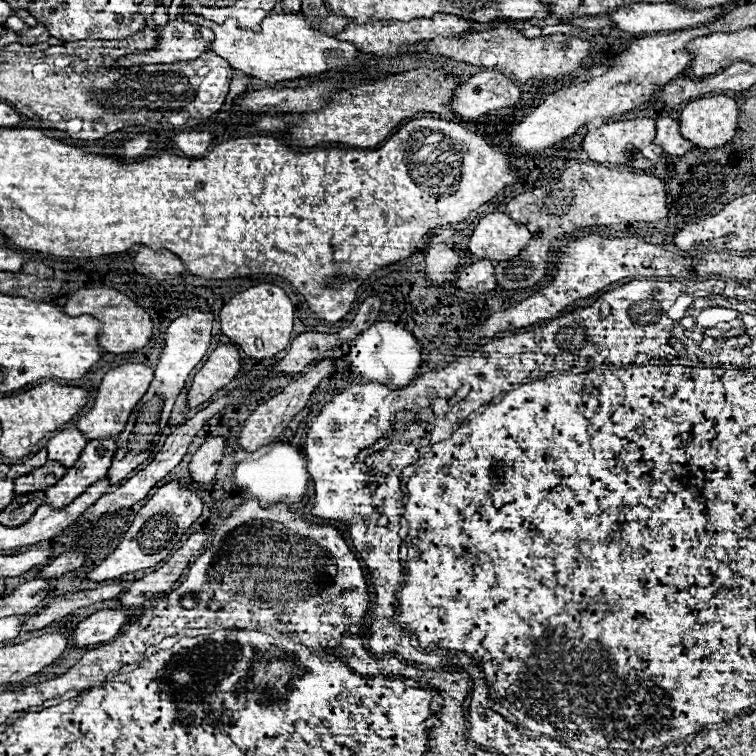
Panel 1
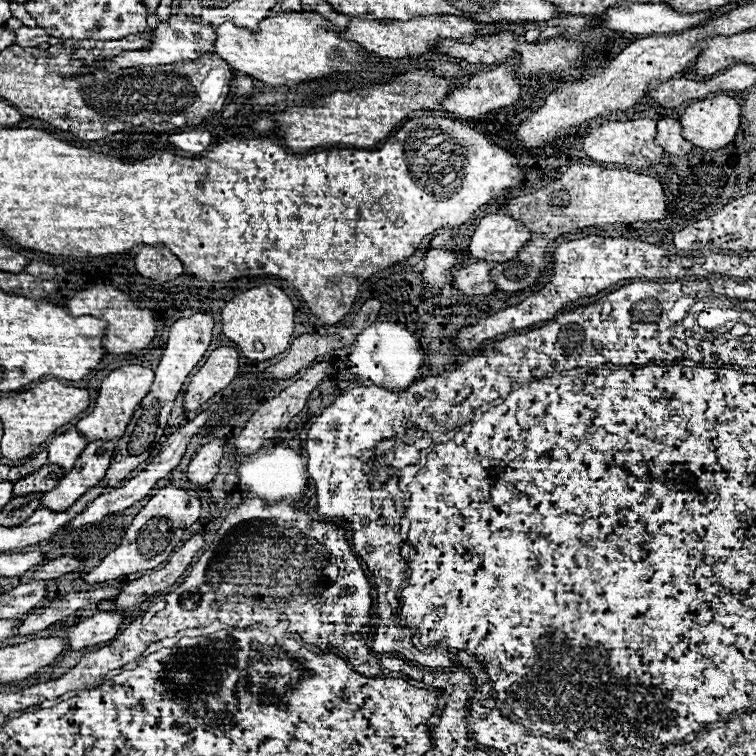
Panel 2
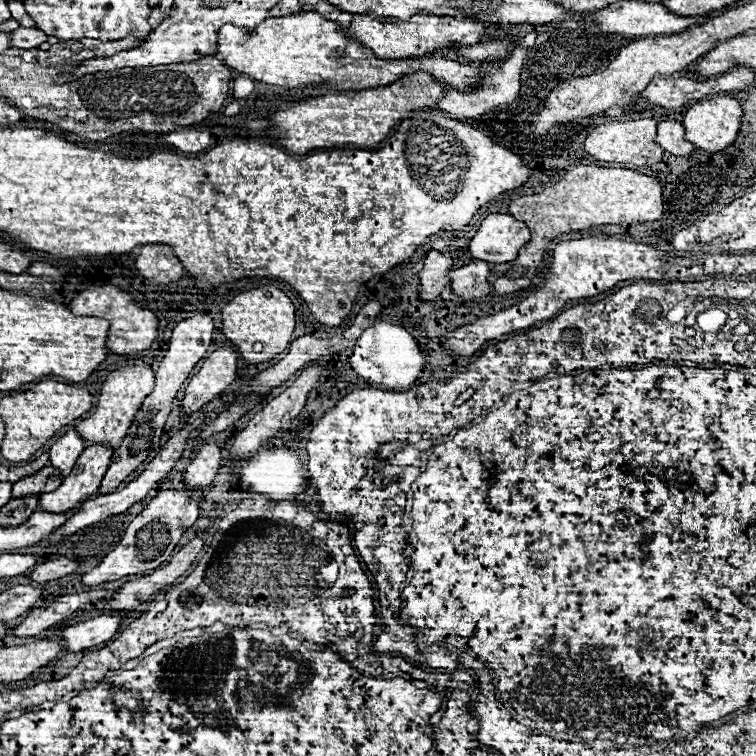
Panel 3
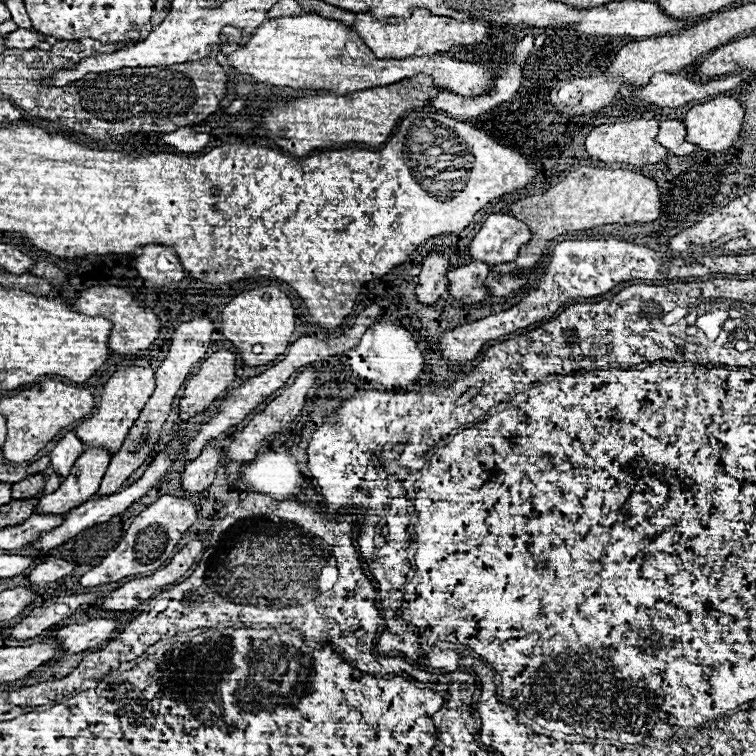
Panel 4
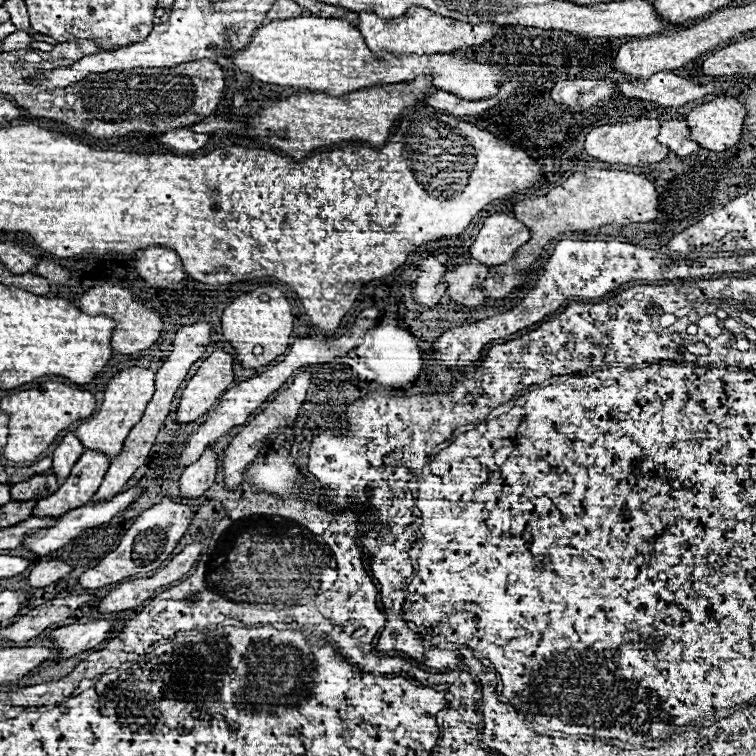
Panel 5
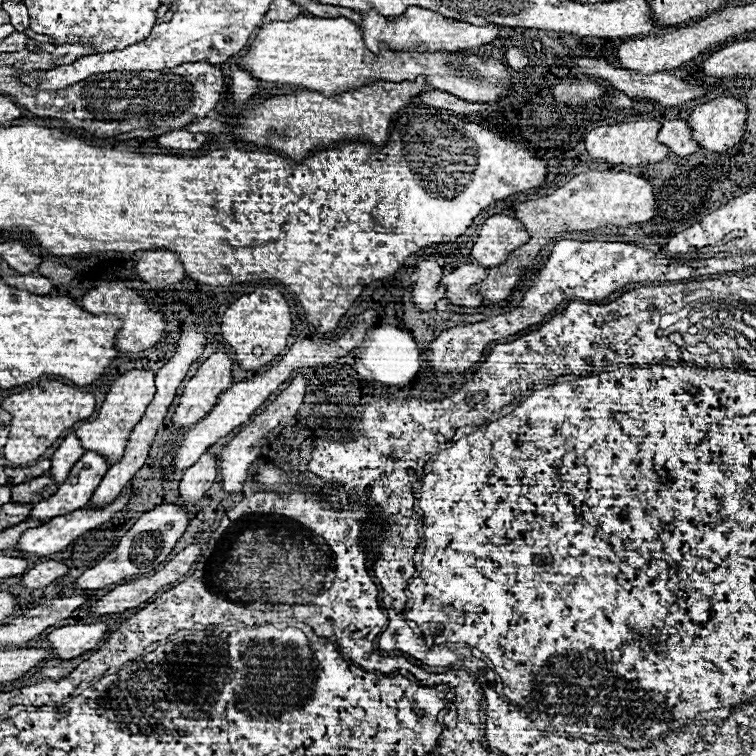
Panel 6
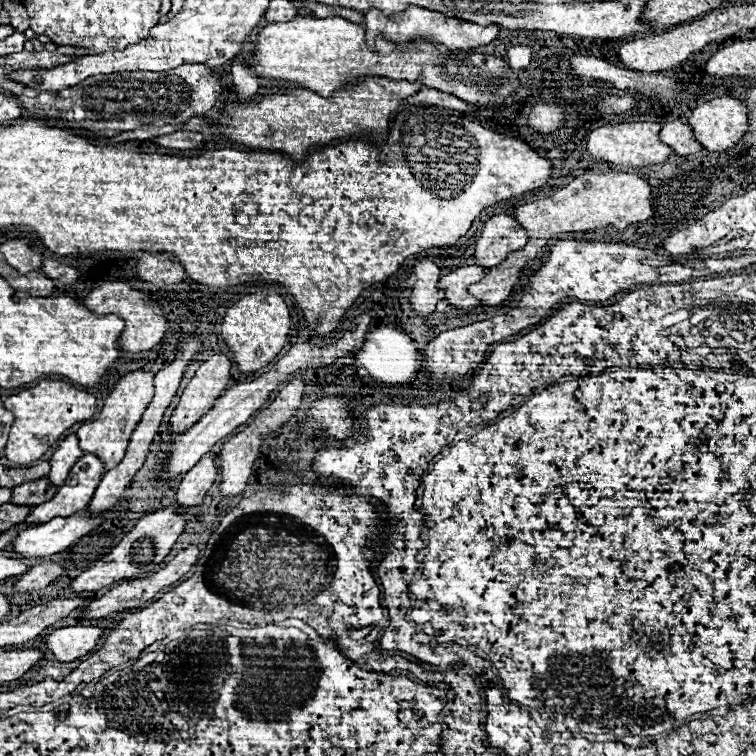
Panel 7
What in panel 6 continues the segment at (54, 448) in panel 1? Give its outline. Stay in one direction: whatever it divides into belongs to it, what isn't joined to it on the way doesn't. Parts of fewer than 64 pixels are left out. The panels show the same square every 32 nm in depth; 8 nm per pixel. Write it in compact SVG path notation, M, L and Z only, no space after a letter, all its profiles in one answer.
M68 434L60 446L56 448L56 452L52 454L52 470L50 474L54 474L54 478L62 484L62 480L66 480L66 476L70 474L70 468L74 466L74 460L78 460L78 456L82 456L82 452L86 452L78 438L74 434Z

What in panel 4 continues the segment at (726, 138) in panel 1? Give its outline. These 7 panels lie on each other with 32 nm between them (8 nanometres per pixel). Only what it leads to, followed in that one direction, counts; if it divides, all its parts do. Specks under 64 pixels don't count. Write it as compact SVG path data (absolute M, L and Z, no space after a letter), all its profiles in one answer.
M718 96L714 100L696 104L688 110L686 140L708 152L722 152L738 140L744 120L744 108L730 96Z

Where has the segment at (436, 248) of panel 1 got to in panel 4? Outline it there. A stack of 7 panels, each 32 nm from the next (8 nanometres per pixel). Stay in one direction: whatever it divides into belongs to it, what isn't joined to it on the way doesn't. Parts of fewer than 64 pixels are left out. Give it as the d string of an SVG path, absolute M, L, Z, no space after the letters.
M430 254L422 262L422 272L418 276L416 296L422 304L434 304L442 296L442 292L448 288L446 274L450 266L449 260L442 260L438 254Z

